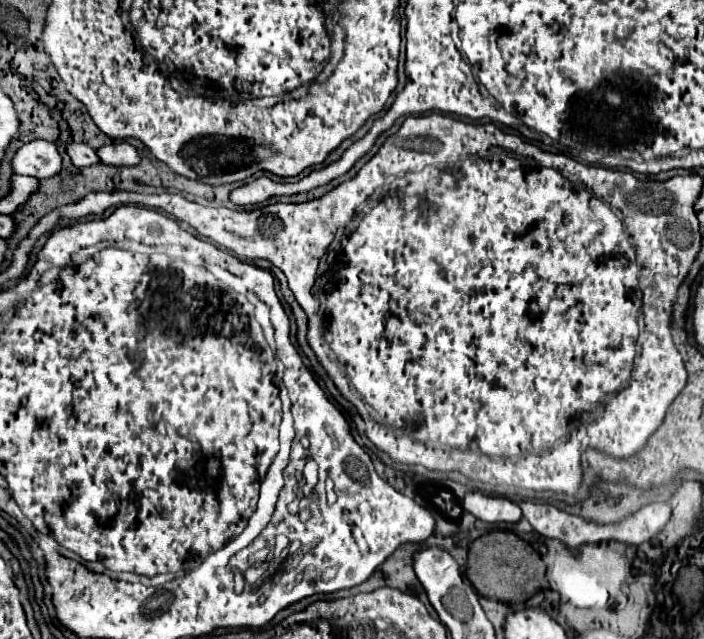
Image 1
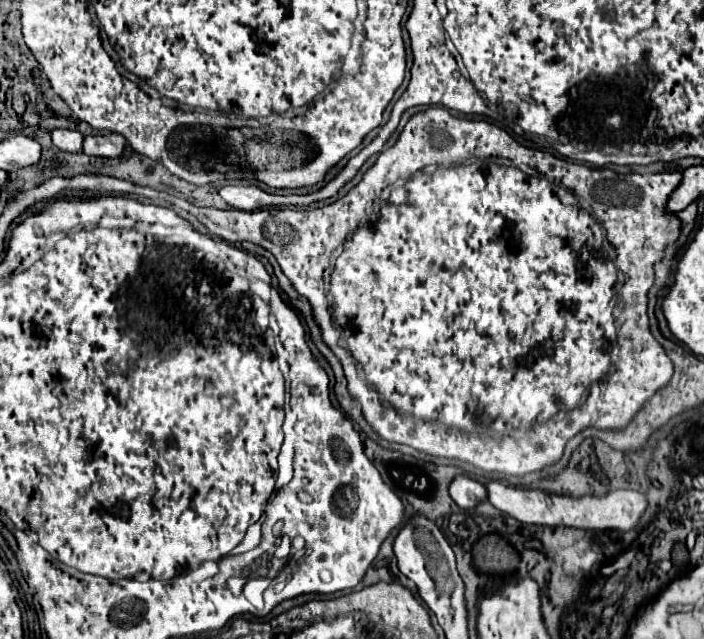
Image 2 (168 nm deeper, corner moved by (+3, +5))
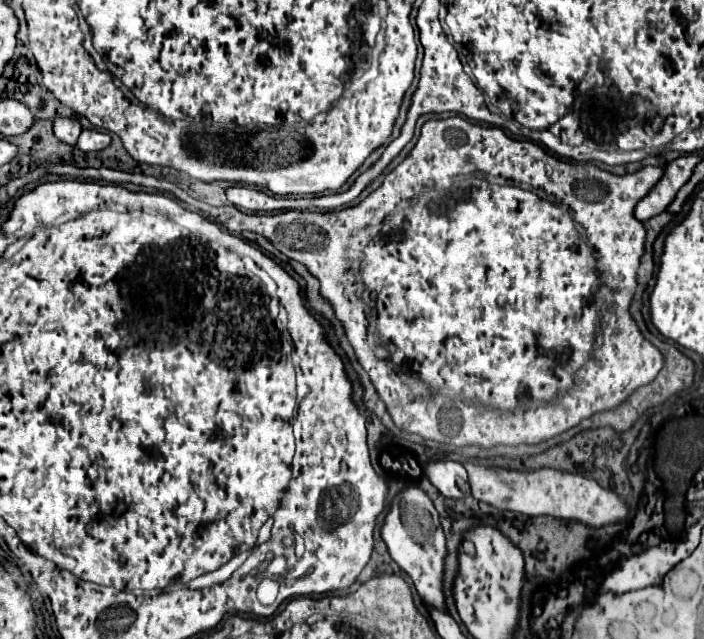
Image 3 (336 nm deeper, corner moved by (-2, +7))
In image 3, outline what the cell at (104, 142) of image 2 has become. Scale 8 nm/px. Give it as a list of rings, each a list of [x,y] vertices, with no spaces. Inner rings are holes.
[[[84,129],[80,133],[80,139],[78,139],[76,147],[80,151],[84,151],[84,153],[88,153],[88,151],[102,151],[102,149],[110,147],[110,141],[112,139],[110,139],[108,133],[100,133],[96,129]]]

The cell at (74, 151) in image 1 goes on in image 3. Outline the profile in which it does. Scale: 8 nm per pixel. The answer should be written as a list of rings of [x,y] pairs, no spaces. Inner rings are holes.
[[[58,117],[54,119],[54,133],[60,141],[68,143],[68,145],[76,145],[78,137],[80,137],[80,123],[76,119],[64,119],[64,117]]]

